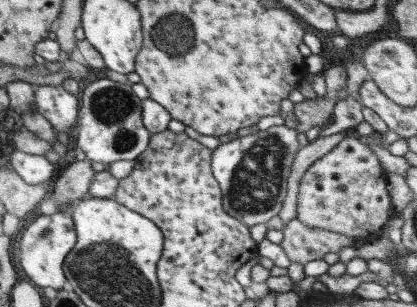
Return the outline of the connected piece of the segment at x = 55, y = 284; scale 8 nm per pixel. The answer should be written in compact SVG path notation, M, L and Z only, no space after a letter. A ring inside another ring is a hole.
M60 206L58 212L50 216L38 216L28 224L20 234L20 268L36 288L62 289L66 281L62 272L62 263L68 252L74 247L75 233L72 226L71 216L66 214L66 206Z

